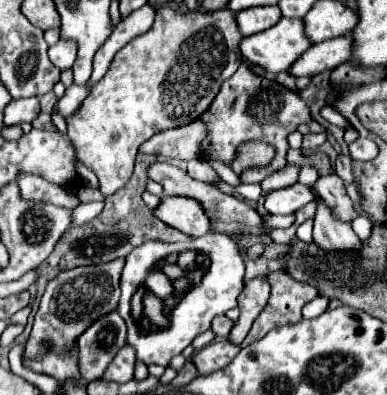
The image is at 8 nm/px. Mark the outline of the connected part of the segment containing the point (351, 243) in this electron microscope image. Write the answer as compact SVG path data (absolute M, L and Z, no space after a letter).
M323 201L315 213L313 243L319 245L319 249L335 251L335 253L349 253L361 249L361 241L355 235L353 227L349 223L335 221Z

